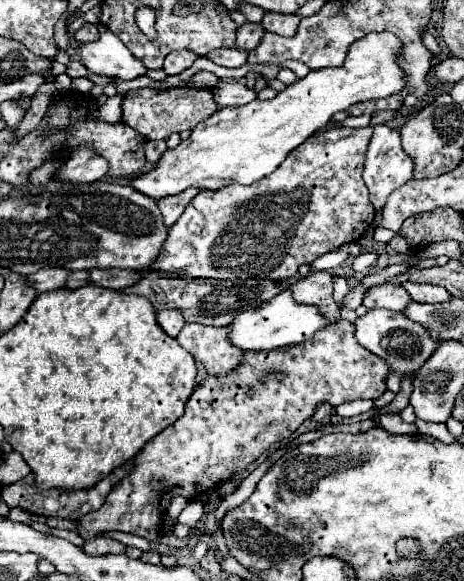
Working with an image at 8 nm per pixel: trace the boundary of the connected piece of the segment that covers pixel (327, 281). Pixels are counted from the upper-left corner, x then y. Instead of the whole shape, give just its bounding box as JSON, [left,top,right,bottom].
[291,271,339,319]

